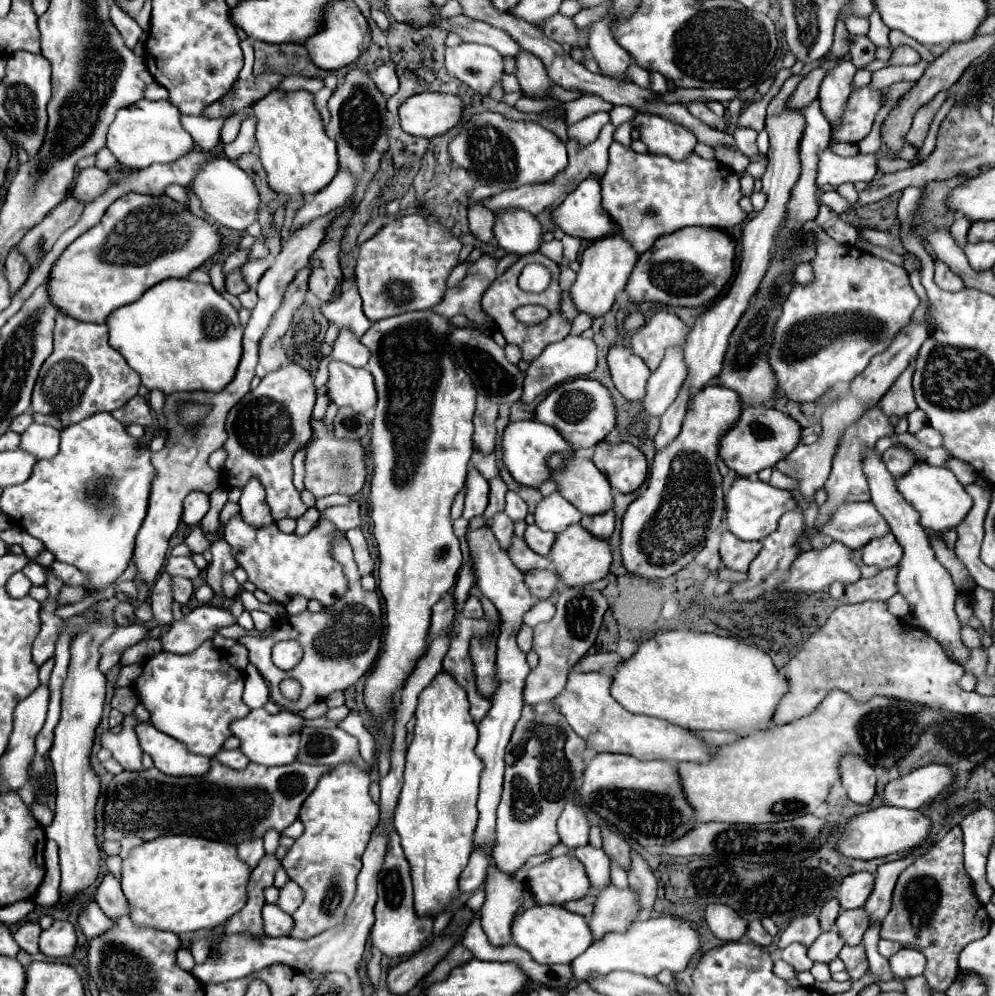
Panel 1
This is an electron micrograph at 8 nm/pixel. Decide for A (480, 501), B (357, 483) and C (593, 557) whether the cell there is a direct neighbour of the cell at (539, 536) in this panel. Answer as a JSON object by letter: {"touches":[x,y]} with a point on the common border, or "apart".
{"A":"apart","B":"apart","C":{"touches":[552,544]}}

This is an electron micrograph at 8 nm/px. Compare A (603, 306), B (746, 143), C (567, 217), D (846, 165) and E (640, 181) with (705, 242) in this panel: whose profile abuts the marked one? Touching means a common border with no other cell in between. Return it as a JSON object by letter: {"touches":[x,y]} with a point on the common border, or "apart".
{"A":{"touches":[629,275]},"B":"apart","C":"apart","D":"apart","E":{"touches":[682,228]}}

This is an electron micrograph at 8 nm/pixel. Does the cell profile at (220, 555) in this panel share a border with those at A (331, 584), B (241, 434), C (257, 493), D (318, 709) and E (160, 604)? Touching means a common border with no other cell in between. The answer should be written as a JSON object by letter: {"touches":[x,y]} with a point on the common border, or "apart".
{"A":{"touches":[230,549]},"B":"apart","C":"apart","D":"apart","E":"apart"}

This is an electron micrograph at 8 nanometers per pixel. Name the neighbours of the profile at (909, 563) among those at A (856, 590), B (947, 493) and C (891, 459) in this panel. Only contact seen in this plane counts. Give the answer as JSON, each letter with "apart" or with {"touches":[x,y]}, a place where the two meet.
{"A":{"touches":[895,578]},"B":{"touches":[909,504]},"C":{"touches":[887,468]}}

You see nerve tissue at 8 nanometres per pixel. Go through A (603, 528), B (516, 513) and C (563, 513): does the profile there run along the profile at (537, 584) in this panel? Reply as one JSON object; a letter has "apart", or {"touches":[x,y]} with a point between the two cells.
{"A":"apart","B":"apart","C":"apart"}

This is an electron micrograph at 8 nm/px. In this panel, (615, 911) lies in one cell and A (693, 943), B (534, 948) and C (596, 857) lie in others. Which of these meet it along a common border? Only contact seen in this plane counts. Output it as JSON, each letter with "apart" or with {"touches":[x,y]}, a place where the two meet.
{"A":{"touches":[618,932]},"B":{"touches":[590,930]},"C":{"touches":[601,887]}}

